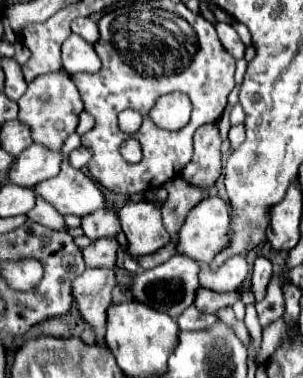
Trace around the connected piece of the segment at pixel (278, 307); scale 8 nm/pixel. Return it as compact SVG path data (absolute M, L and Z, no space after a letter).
M285 276L273 278L267 286L267 294L265 294L263 302L257 304L257 316L259 316L259 322L263 328L267 324L271 324L273 320L281 318L285 312L285 302L283 302L283 292L281 292L283 282L285 282Z

